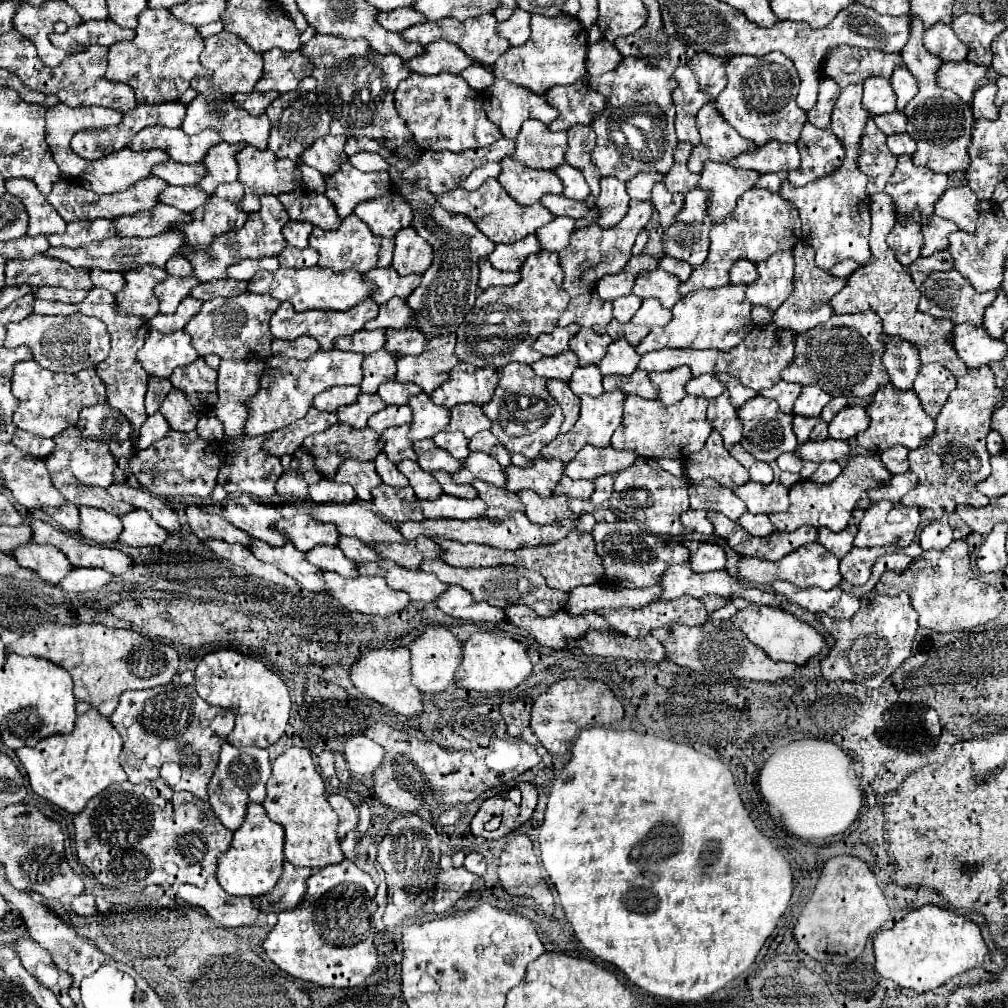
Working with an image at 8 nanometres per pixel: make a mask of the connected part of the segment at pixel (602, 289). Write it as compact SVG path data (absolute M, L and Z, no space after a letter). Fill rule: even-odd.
M638 255L638 257L630 257L624 271L618 275L606 275L596 283L596 293L600 295L600 299L604 301L614 301L618 297L630 295L636 277L640 275L640 271L652 271L658 267L658 261L648 257L648 255Z

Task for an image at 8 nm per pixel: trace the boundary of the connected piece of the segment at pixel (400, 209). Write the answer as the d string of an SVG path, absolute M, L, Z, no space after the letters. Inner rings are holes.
M388 191L388 195L380 199L360 203L354 215L358 215L376 237L394 237L412 223L412 209L398 191Z

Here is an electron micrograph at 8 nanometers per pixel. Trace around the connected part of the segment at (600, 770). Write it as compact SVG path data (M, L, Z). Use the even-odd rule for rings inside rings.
M590 727L580 733L572 747L572 759L566 763L566 767L552 785L544 823L540 827L540 851L542 863L550 875L550 881L554 883L554 887L558 887L562 909L580 943L596 957L612 963L636 987L664 999L694 1001L698 997L708 997L716 993L724 987L724 981L734 981L742 971L746 971L754 963L758 951L774 931L778 919L782 917L792 897L790 863L752 823L738 795L732 771L720 759L712 759L688 745L680 745L674 741L660 739L656 735L636 731Z

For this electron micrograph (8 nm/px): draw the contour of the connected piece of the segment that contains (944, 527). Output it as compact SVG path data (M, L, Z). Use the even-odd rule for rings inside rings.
M932 521L920 533L920 547L924 551L928 551L928 549L944 549L950 543L952 543L952 527L948 523Z

